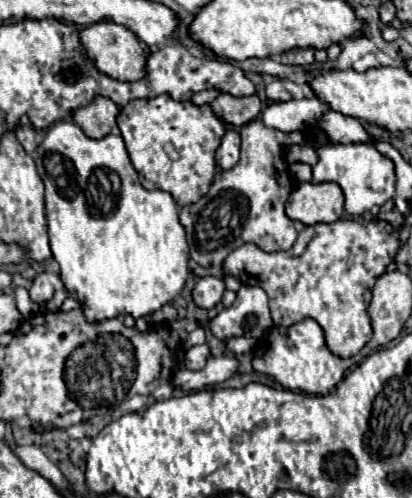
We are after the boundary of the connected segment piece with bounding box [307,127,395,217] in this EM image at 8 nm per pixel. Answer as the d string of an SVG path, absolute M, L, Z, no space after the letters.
M309 127L307 143L317 149L319 161L313 167L313 183L335 181L341 185L345 195L345 209L349 215L357 217L367 213L373 205L383 205L395 195L395 165L391 159L383 157L373 145L351 143L351 145L333 145L329 143L315 127Z

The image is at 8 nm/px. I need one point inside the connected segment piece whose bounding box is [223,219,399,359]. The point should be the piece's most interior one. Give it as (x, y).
(328, 274)

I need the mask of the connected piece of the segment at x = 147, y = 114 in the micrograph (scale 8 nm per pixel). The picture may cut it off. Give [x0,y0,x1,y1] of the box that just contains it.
[117,95,227,207]

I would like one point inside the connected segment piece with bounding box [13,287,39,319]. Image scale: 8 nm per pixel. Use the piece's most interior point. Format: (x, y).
(27, 308)

